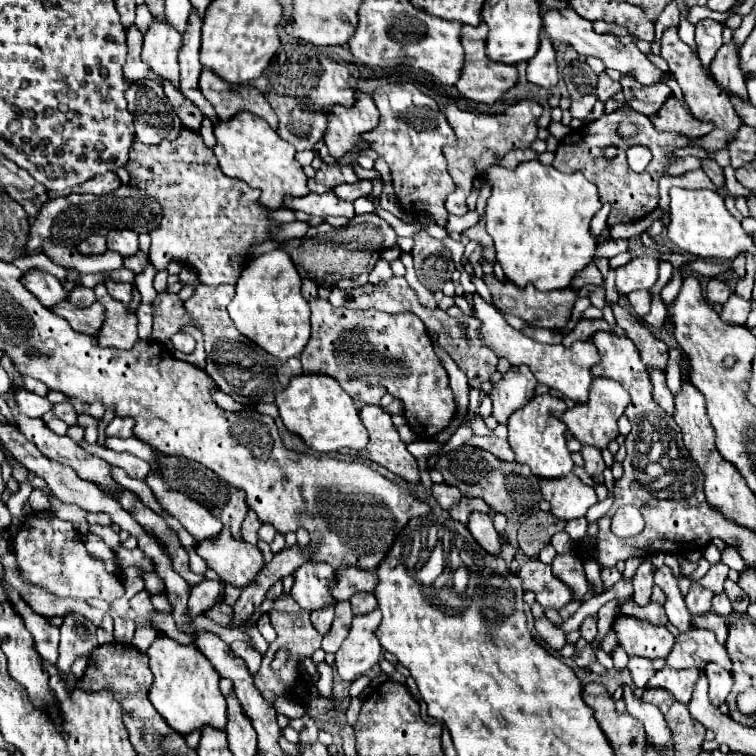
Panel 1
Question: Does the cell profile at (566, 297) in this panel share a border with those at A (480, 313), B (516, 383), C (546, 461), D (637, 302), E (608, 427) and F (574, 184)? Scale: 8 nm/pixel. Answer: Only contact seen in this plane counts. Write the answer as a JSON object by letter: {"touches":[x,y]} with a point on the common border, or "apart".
{"A":{"touches":[498,308]},"B":"apart","C":"apart","D":"apart","E":"apart","F":{"touches":[561,287]}}

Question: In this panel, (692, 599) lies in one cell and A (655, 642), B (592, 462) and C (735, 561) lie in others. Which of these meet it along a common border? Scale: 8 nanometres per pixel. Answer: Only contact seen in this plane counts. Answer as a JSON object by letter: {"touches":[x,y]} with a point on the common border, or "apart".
{"A":"apart","B":"apart","C":"apart"}

